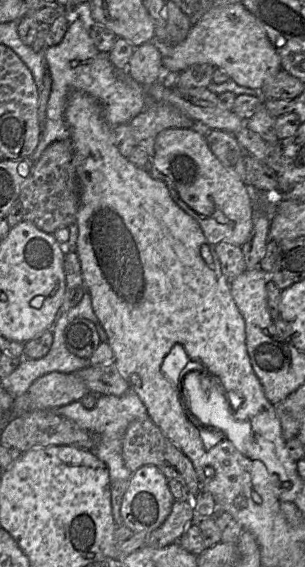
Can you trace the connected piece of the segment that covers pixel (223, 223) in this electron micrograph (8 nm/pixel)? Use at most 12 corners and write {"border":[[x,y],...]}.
{"border":[[190,128],[155,138],[152,178],[207,244],[253,228],[245,183]]}

